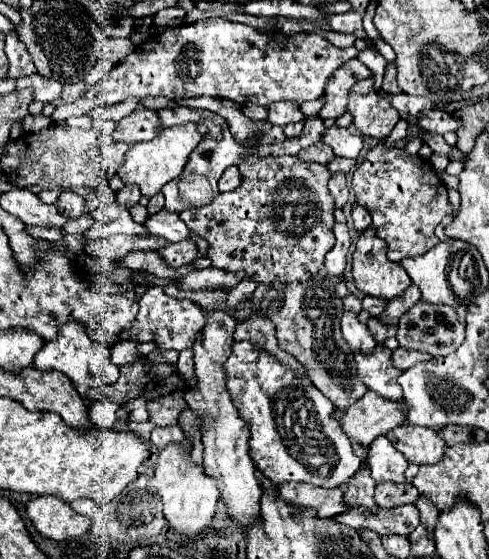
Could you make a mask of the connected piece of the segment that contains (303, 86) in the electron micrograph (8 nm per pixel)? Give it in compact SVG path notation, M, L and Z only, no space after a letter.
M212 16L208 24L198 22L192 28L180 30L180 34L162 32L152 40L142 42L126 60L112 68L106 80L88 88L80 100L58 106L52 120L82 116L96 106L124 102L128 96L136 96L138 100L146 96L214 96L232 100L240 106L270 106L280 100L302 104L306 100L318 100L324 94L324 82L332 72L356 54L358 50L354 46L340 50L322 34L286 36L280 30L262 32L222 16Z

